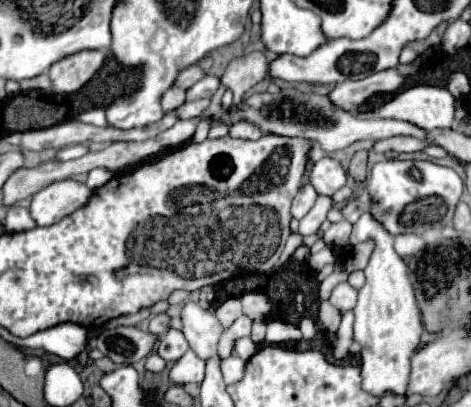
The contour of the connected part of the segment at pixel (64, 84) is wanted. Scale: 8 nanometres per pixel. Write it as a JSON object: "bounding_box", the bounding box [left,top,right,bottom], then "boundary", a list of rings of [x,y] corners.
{"bounding_box":[48,50,106,94],"boundary":[[[80,50],[76,54],[64,56],[50,66],[48,76],[52,78],[54,90],[70,94],[80,90],[102,66],[106,50]]]}

